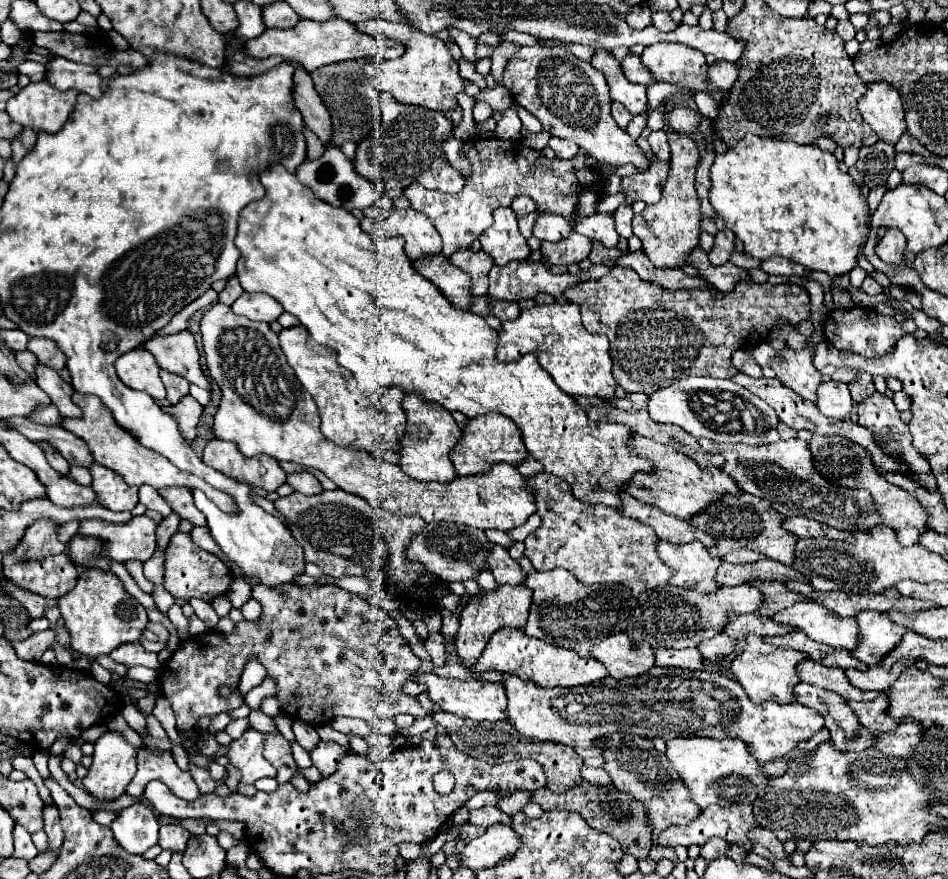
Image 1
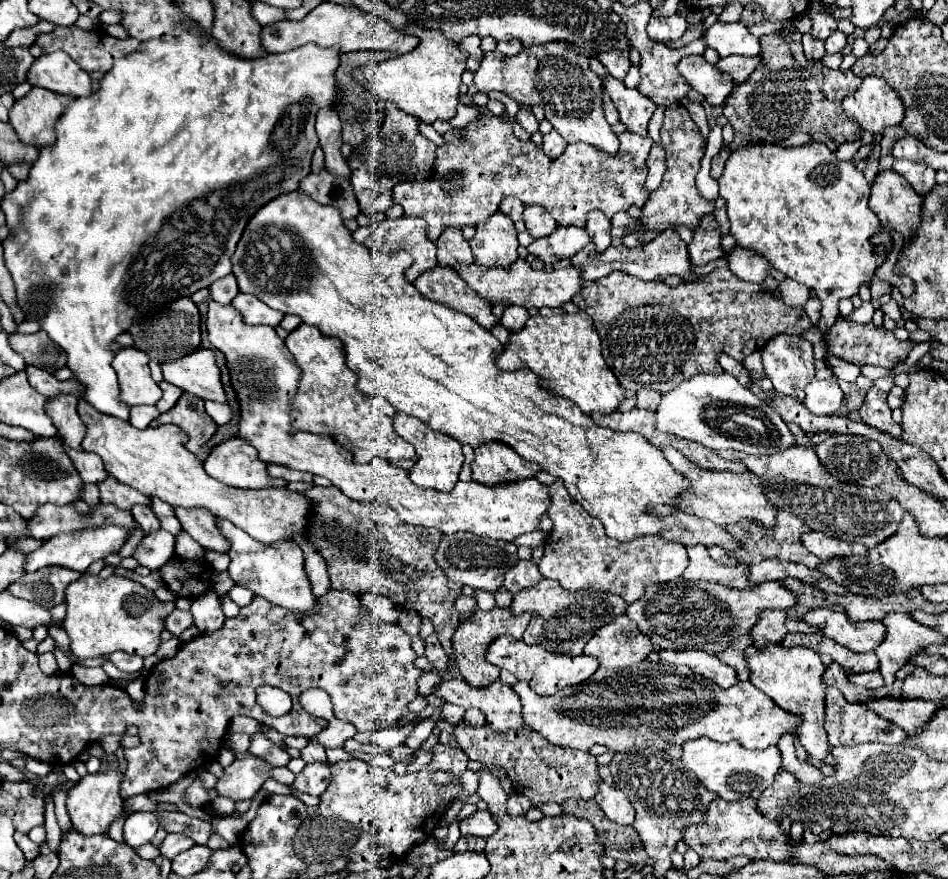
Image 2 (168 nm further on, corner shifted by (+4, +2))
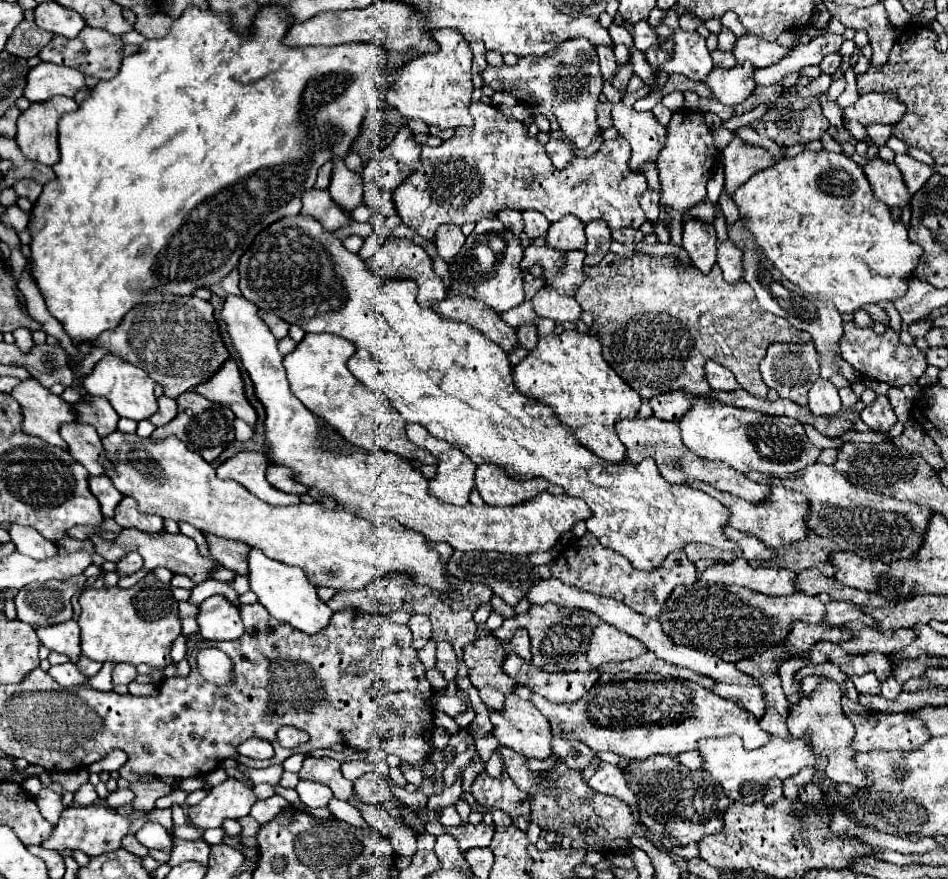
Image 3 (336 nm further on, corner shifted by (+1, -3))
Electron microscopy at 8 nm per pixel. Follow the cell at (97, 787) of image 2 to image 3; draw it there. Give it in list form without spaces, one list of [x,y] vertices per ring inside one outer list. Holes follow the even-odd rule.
[[[94,803],[90,807],[70,807],[64,809],[60,815],[58,825],[54,827],[52,835],[46,839],[48,847],[46,849],[56,849],[56,851],[82,851],[90,857],[98,857],[102,853],[110,853],[120,847],[120,841],[126,833],[130,833],[132,817],[122,817],[118,815],[116,809],[104,807],[100,803]]]

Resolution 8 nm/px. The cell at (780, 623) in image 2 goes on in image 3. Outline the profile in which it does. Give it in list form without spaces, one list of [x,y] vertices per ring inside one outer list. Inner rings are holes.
[[[796,621],[792,633],[790,633],[790,635],[786,637],[786,641],[784,641],[784,649],[786,649],[790,655],[796,655],[796,653],[810,651],[810,647],[812,647],[814,643],[818,643],[818,641],[844,643],[844,641],[848,641],[850,637],[852,637],[850,631],[838,629],[838,627],[832,627],[832,625],[826,625],[826,623],[808,625],[808,623]]]

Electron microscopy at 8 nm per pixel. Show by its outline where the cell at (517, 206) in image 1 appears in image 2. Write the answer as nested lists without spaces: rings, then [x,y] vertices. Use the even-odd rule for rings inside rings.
[[[507,198],[507,200],[503,200],[503,204],[499,206],[499,210],[505,214],[505,216],[509,216],[513,222],[517,222],[517,220],[521,220],[521,216],[523,216],[523,210],[525,210],[525,204],[519,200],[519,198]]]

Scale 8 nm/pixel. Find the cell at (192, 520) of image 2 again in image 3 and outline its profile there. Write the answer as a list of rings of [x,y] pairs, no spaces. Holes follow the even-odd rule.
[[[206,535],[208,545],[210,545],[210,553],[212,557],[226,569],[232,569],[240,575],[246,577],[248,573],[248,565],[246,565],[246,557],[250,553],[250,547],[240,543],[240,541],[228,541],[228,539],[220,539],[216,535]]]

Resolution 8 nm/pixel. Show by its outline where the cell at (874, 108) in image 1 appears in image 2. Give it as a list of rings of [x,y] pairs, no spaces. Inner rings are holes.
[[[865,76],[859,90],[843,100],[843,110],[859,122],[863,130],[871,134],[881,134],[887,126],[899,126],[903,120],[903,104],[901,98],[893,92],[893,88],[881,76]]]

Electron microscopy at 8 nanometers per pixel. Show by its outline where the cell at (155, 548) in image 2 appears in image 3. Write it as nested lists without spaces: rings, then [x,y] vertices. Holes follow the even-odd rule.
[[[128,553],[126,557],[122,557],[118,563],[116,563],[116,573],[120,577],[126,577],[126,575],[132,575],[140,569],[134,569],[134,553]]]

